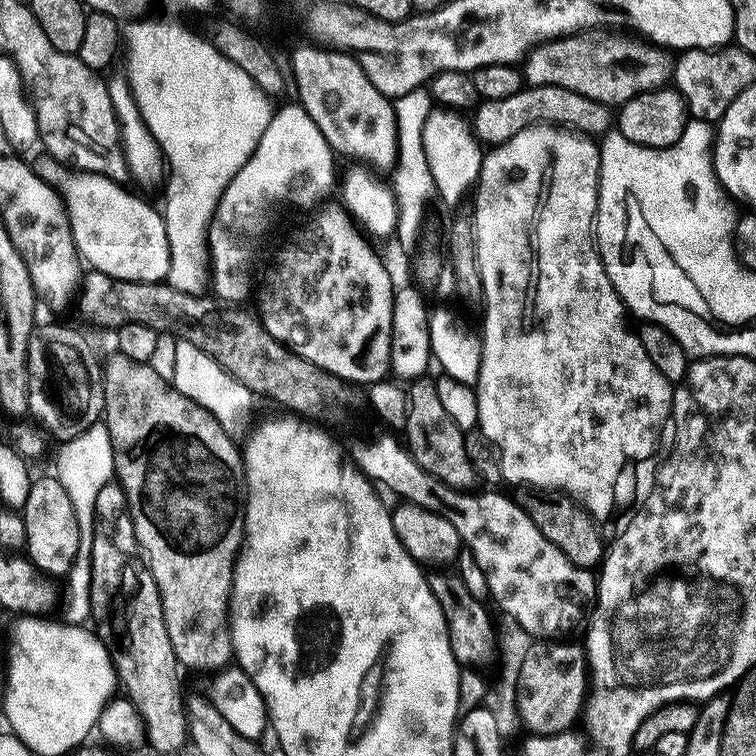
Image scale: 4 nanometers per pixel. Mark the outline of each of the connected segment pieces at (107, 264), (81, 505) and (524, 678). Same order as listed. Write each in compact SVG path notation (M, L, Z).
M41 152L30 163L37 176L60 194L68 210L76 250L92 270L124 281L159 283L167 277L169 239L159 209L154 210L146 201L96 170L68 167L47 152Z
M101 420L88 427L82 434L65 441L56 458L56 477L70 497L75 508L75 518L79 524L79 548L72 569L68 573L68 598L64 606L64 618L67 623L82 624L90 614L92 597L89 594L89 582L92 577L93 534L96 531L96 504L98 493L104 485L111 483L115 475L113 466L112 443L109 440L108 427Z
M533 642L514 689L520 720L534 736L553 736L569 731L576 719L581 719L590 688L590 672L586 667L586 652L576 644L560 642Z

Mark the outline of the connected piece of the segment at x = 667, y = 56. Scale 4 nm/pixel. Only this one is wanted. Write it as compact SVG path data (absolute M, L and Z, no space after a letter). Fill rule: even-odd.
M581 30L571 36L562 36L549 40L546 44L537 44L528 53L522 64L522 76L531 87L558 86L566 90L574 90L574 94L582 94L582 98L590 98L599 104L619 106L643 92L653 92L655 88L663 88L673 79L674 56L669 49L649 42L635 35L623 36L620 32L592 32Z

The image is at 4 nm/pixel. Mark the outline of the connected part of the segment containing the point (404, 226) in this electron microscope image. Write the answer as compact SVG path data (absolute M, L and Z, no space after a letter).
M416 88L410 94L395 99L396 133L397 133L397 161L394 165L394 206L397 210L396 234L399 234L402 243L406 244L419 228L424 210L430 196L435 195L435 182L424 152L422 134L423 127L434 107L431 93L424 88Z

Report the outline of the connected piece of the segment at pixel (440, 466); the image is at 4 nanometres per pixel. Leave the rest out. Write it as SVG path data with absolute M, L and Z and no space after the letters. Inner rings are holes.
M416 378L407 385L408 413L406 414L406 426L403 435L408 435L406 447L412 453L413 458L434 478L446 482L452 488L468 490L472 483L478 480L476 466L473 457L468 450L468 444L464 441L466 432L458 426L454 418L446 412L438 398L436 380L430 378Z

